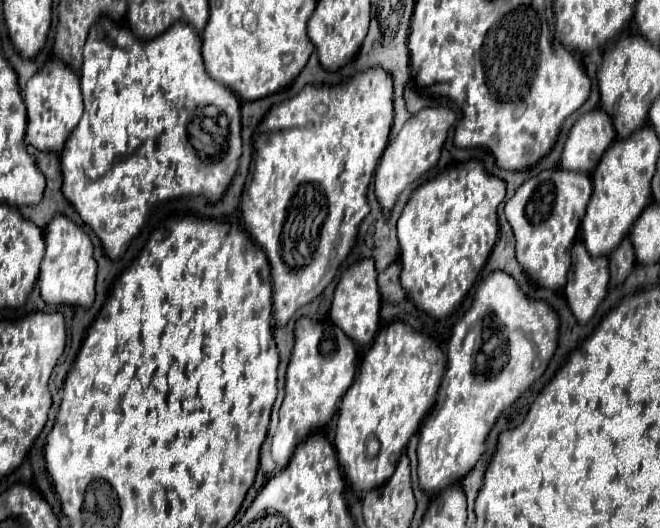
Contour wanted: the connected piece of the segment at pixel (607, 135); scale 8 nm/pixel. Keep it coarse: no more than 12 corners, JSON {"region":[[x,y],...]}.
{"region":[[602,109],[568,133],[562,169],[594,173],[616,131]]}

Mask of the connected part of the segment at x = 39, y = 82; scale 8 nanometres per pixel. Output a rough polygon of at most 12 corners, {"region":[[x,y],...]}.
{"region":[[50,59],[28,79],[26,141],[60,153],[82,117],[78,75]]}

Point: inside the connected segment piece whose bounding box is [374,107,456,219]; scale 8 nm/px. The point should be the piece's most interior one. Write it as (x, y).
(416, 149)

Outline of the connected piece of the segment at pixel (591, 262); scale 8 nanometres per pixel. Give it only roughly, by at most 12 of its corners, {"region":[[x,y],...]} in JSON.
{"region":[[572,249],[566,299],[586,325],[606,297],[608,259]]}

